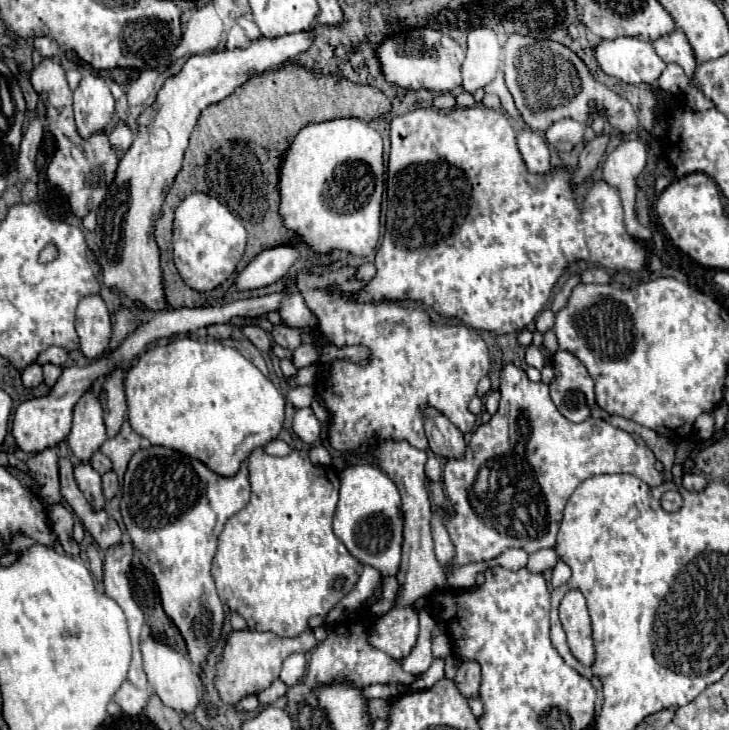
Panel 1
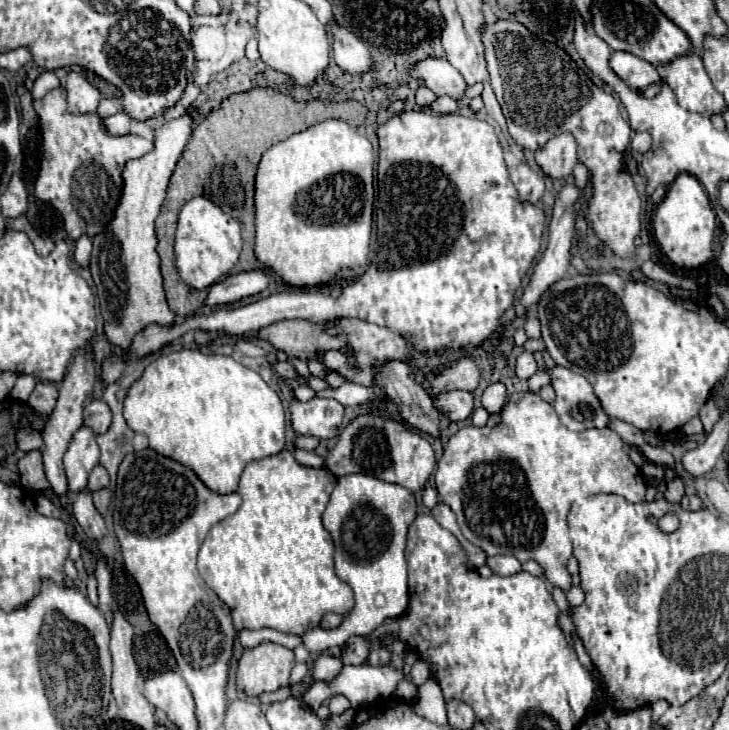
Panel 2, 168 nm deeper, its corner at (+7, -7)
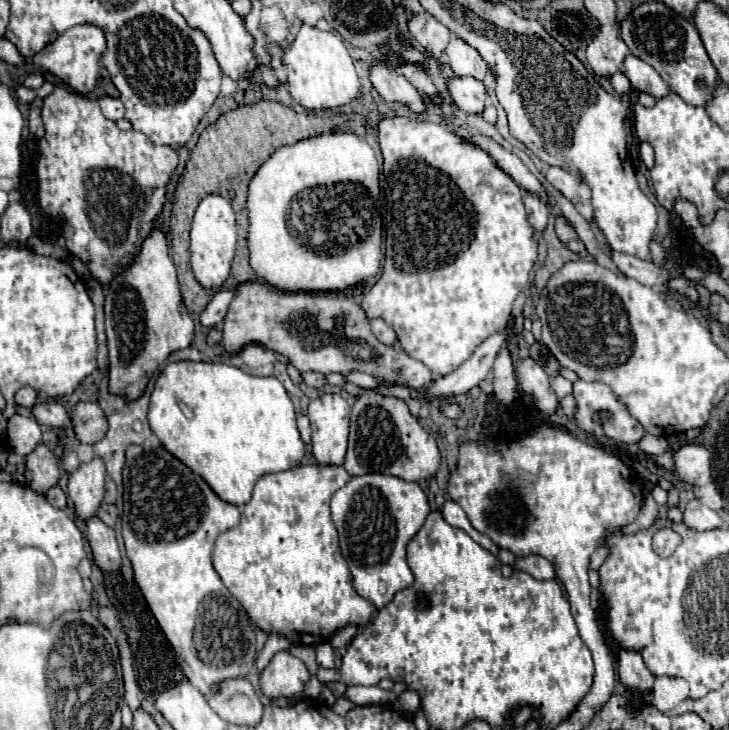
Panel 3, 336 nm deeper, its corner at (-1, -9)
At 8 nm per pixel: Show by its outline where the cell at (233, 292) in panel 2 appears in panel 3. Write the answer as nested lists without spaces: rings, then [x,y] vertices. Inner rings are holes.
[[[220,290],[220,292],[212,298],[212,302],[206,306],[206,310],[200,314],[202,326],[206,326],[206,328],[220,326],[220,322],[222,322],[224,316],[226,316],[226,310],[228,310],[232,298],[234,298],[234,290]]]

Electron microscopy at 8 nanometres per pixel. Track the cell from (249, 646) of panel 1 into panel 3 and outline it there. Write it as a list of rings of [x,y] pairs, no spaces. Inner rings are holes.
[[[288,650],[276,652],[266,670],[260,676],[260,688],[268,698],[302,698],[304,686],[310,674],[302,660],[292,656]]]

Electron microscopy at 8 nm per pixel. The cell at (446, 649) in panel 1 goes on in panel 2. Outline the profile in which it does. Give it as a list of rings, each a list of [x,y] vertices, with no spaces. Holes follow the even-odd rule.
[[[422,658],[416,660],[414,666],[412,666],[412,670],[410,670],[410,676],[412,676],[414,684],[422,686],[430,678],[430,666],[428,666],[428,662],[424,662]]]

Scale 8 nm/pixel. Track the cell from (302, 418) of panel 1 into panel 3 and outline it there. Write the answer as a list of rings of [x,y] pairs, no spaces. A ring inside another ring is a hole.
[[[322,394],[308,404],[312,454],[318,464],[344,464],[350,406],[340,394]]]

